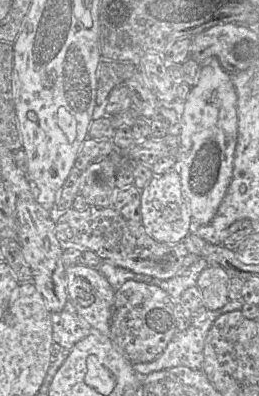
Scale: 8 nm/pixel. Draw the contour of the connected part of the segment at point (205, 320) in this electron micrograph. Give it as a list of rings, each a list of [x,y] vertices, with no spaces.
[[[229,300],[221,309],[207,310],[193,318],[187,329],[175,332],[164,351],[156,359],[151,362],[134,363],[133,369],[140,376],[178,366],[202,370],[205,339],[212,324],[224,313],[241,310],[243,304],[243,300]]]

